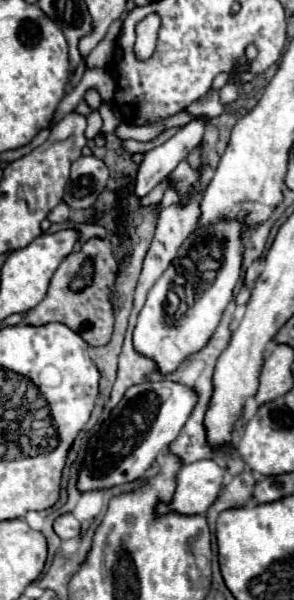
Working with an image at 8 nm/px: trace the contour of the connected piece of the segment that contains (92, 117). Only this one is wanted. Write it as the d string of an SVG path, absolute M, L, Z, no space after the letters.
M92 111L92 113L88 115L88 129L86 129L86 137L88 137L88 139L94 139L94 135L96 135L100 129L102 129L102 117L100 117L98 111Z

